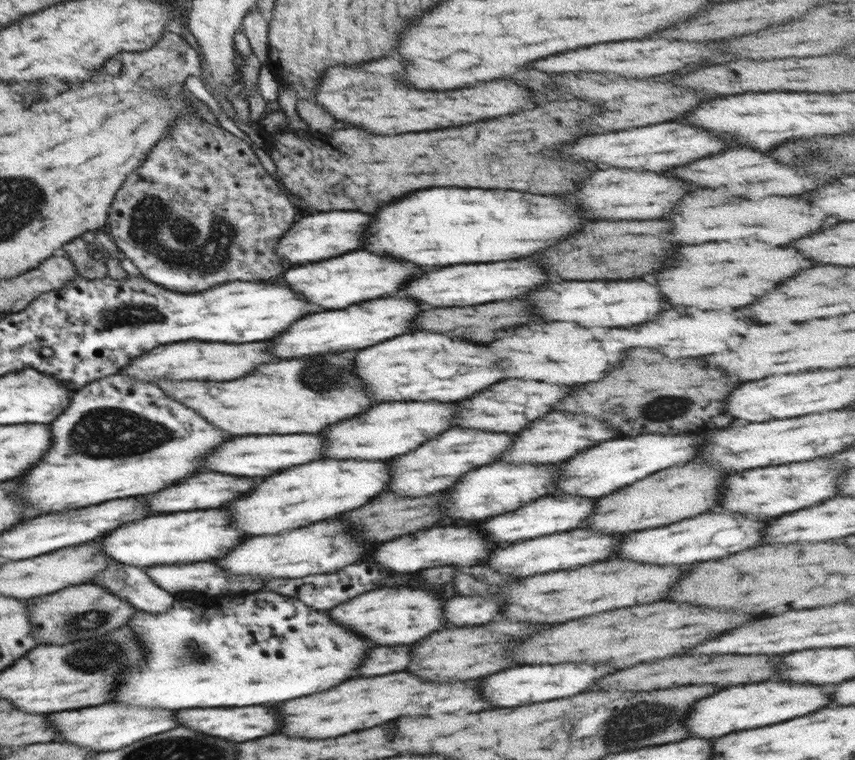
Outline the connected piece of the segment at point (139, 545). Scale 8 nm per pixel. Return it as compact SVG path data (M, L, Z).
M192 510L188 514L168 516L150 515L119 527L94 541L101 546L105 556L112 560L143 568L163 564L213 562L214 558L222 558L234 548L234 544L244 540L244 534L230 528L228 514L222 510Z

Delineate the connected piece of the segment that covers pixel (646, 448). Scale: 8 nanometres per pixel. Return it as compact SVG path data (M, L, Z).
M644 434L638 438L620 438L602 442L592 446L590 450L574 454L560 464L560 474L556 480L556 488L562 494L574 494L584 498L600 498L612 494L640 478L646 478L658 470L664 470L674 464L690 462L698 454L698 434L686 436L658 436L658 434Z

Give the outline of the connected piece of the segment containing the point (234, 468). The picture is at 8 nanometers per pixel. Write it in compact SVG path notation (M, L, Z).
M316 434L236 436L236 440L230 438L220 448L216 448L212 454L208 454L204 460L204 468L212 470L212 472L222 472L222 474L232 474L232 476L248 476L248 478L270 476L270 474L276 474L276 470L284 470L290 466L318 460L322 448L322 438Z

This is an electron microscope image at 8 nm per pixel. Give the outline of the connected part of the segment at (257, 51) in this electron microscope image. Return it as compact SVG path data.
M253 7L244 17L242 30L251 44L251 52L258 57L263 66L268 63L269 54L269 22Z

